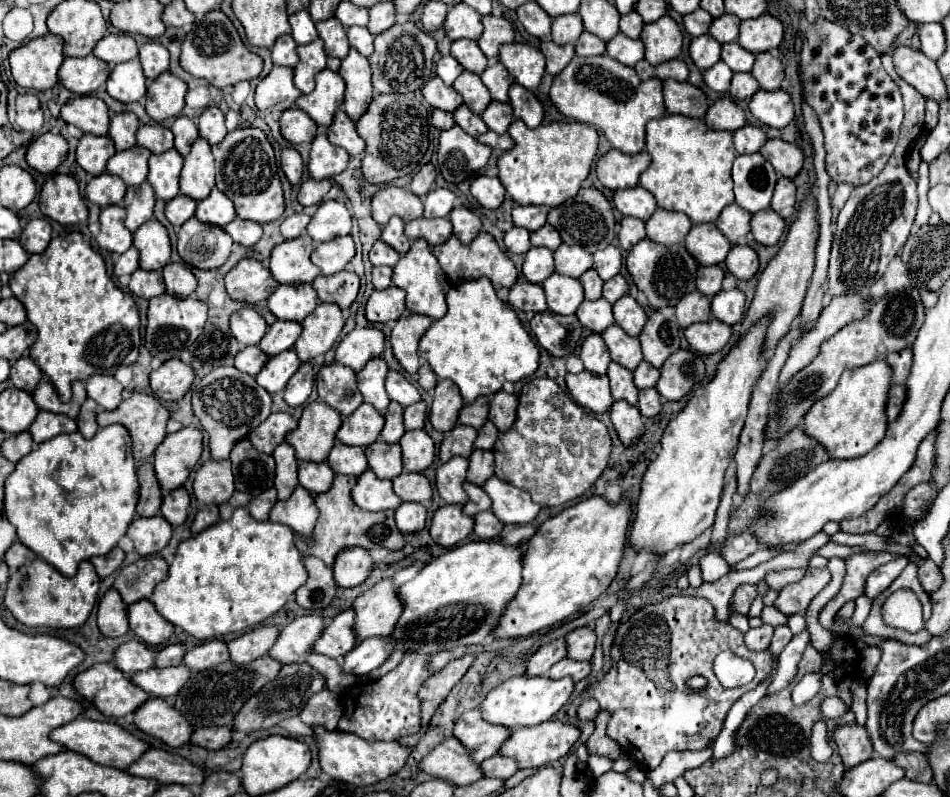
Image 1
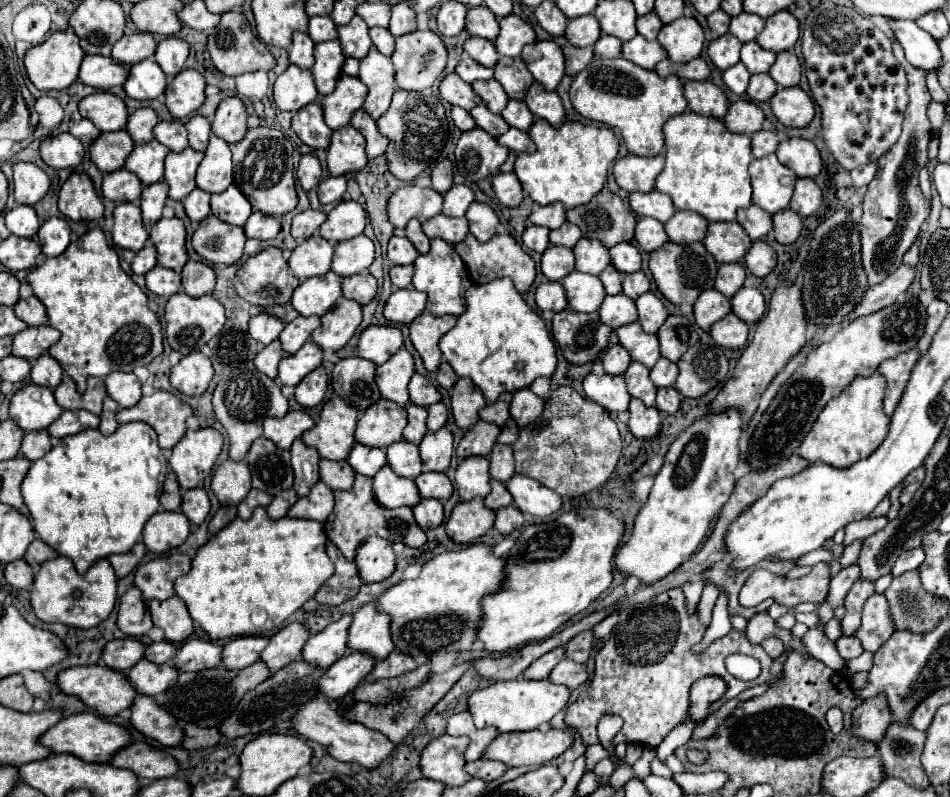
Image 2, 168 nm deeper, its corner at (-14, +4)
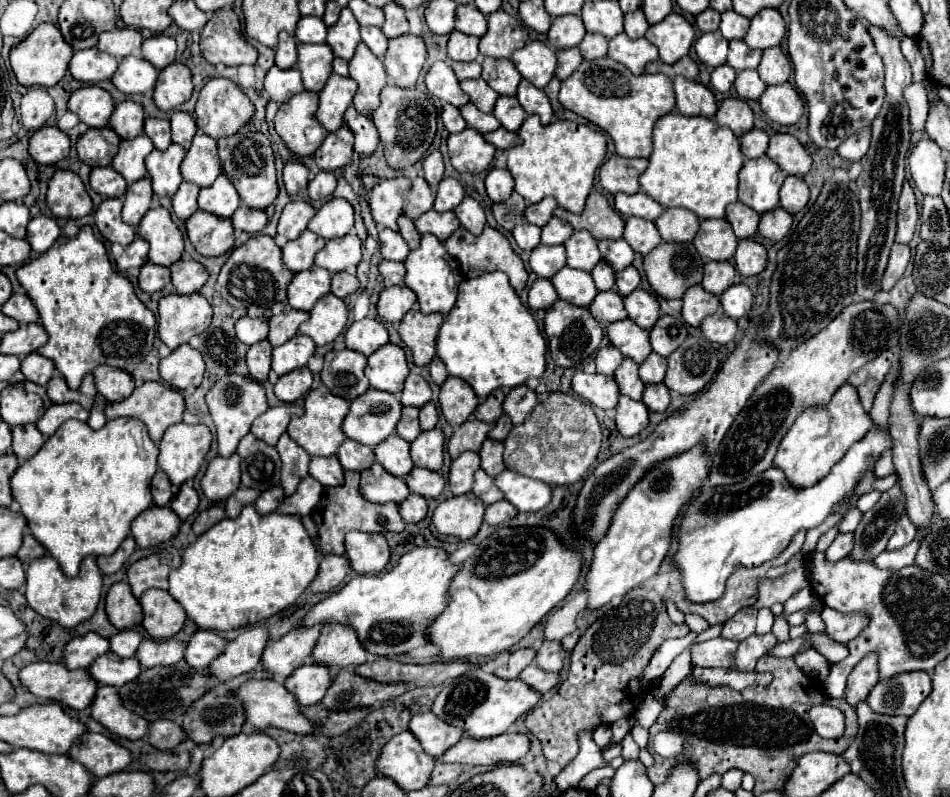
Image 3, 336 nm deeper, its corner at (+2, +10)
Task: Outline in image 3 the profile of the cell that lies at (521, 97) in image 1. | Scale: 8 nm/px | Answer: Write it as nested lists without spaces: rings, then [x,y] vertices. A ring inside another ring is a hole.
[[[522,79],[520,85],[518,85],[516,99],[520,101],[522,109],[528,115],[532,115],[532,113],[540,115],[542,125],[548,125],[550,123],[550,119],[552,119],[554,113],[552,113],[552,105],[550,105],[550,101],[548,101],[548,97],[546,97],[546,93],[542,89],[538,89],[530,81],[524,81]]]

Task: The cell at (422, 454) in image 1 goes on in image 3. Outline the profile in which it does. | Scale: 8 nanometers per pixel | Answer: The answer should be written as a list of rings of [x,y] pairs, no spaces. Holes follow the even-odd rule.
[[[436,427],[430,431],[422,431],[410,443],[410,457],[416,467],[426,467],[430,471],[438,471],[442,467],[442,459],[444,459],[442,449],[444,449],[444,435]]]

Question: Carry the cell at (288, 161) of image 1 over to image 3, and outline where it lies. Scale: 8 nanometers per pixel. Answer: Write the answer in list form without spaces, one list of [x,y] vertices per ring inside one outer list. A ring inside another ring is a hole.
[[[288,161],[284,167],[284,185],[288,195],[304,191],[310,179],[310,171],[302,161]]]

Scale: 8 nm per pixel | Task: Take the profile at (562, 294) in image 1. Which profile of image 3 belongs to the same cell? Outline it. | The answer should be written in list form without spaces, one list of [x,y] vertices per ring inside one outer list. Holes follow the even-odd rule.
[[[562,267],[550,281],[556,287],[556,293],[560,299],[570,301],[578,307],[588,307],[598,293],[592,281],[592,275],[586,271],[576,271],[572,267]]]

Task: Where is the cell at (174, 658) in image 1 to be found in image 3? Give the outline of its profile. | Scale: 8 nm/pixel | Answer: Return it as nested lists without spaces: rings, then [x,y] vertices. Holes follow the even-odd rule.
[[[134,629],[120,631],[120,633],[116,633],[116,635],[110,637],[112,651],[118,653],[120,657],[134,657],[142,641],[144,641],[144,635],[138,633],[138,631],[134,631]]]

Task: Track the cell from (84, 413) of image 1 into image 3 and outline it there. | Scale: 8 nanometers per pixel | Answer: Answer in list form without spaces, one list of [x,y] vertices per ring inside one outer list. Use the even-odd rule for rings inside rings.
[[[96,395],[96,401],[90,409],[90,419],[88,419],[88,425],[92,429],[100,429],[104,423],[106,423],[106,417],[104,417],[104,405],[106,405],[106,399],[102,395]]]

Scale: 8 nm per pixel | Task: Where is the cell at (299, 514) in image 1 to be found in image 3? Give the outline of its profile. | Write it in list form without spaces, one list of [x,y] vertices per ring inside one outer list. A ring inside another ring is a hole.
[[[304,477],[296,489],[296,493],[292,493],[290,497],[286,497],[282,503],[280,503],[280,513],[288,513],[288,515],[308,515],[316,503],[320,501],[320,495],[322,495],[322,485],[314,479],[314,477]]]

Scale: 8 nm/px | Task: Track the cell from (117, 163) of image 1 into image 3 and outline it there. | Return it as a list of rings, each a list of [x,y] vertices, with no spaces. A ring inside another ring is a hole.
[[[140,135],[130,141],[120,141],[120,151],[112,161],[112,167],[132,185],[134,181],[142,179],[146,175],[144,159],[154,149],[152,141],[146,135]]]

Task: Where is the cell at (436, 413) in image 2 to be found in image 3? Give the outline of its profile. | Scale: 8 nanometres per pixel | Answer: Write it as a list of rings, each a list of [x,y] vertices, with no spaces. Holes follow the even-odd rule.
[[[430,401],[424,407],[420,407],[420,427],[428,431],[436,427],[436,423],[438,423],[438,411],[436,411],[436,405]]]

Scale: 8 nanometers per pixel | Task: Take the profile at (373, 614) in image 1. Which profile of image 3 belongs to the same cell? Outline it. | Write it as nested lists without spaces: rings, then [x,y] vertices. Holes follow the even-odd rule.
[[[328,623],[322,627],[320,639],[314,647],[312,659],[316,663],[324,663],[332,669],[342,669],[346,665],[362,665],[366,663],[368,651],[360,645],[356,631],[348,625]]]

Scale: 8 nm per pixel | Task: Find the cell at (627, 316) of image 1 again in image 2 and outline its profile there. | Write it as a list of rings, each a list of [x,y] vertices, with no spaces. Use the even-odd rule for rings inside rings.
[[[654,293],[640,295],[636,299],[636,307],[638,307],[638,315],[640,315],[638,321],[640,321],[640,325],[646,333],[656,333],[668,317],[668,311],[666,311],[664,303]]]

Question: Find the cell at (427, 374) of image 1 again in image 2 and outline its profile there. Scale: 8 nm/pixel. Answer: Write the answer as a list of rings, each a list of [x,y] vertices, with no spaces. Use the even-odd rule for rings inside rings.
[[[442,361],[442,363],[440,363],[440,369],[438,369],[438,373],[436,373],[436,381],[438,381],[444,389],[450,391],[450,389],[454,387],[456,379],[458,379],[458,375],[454,373],[454,369],[452,369],[446,361]]]

